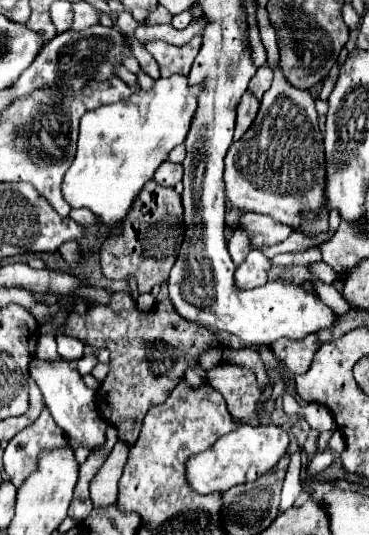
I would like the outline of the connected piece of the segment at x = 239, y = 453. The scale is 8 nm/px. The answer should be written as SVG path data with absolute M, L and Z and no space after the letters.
M240 425L236 431L220 437L210 449L192 455L186 463L186 477L190 487L200 493L208 495L214 491L228 491L234 485L254 481L262 477L282 455L286 455L290 445L290 435L276 425L258 425L258 427L246 427Z

